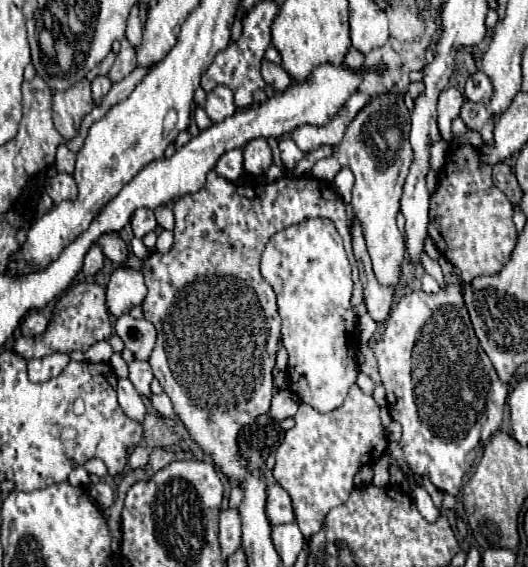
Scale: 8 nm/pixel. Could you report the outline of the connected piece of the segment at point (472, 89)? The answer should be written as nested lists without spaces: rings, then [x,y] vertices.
[[[483,71],[473,73],[465,85],[465,97],[473,103],[489,103],[489,95],[493,95],[493,85]]]

